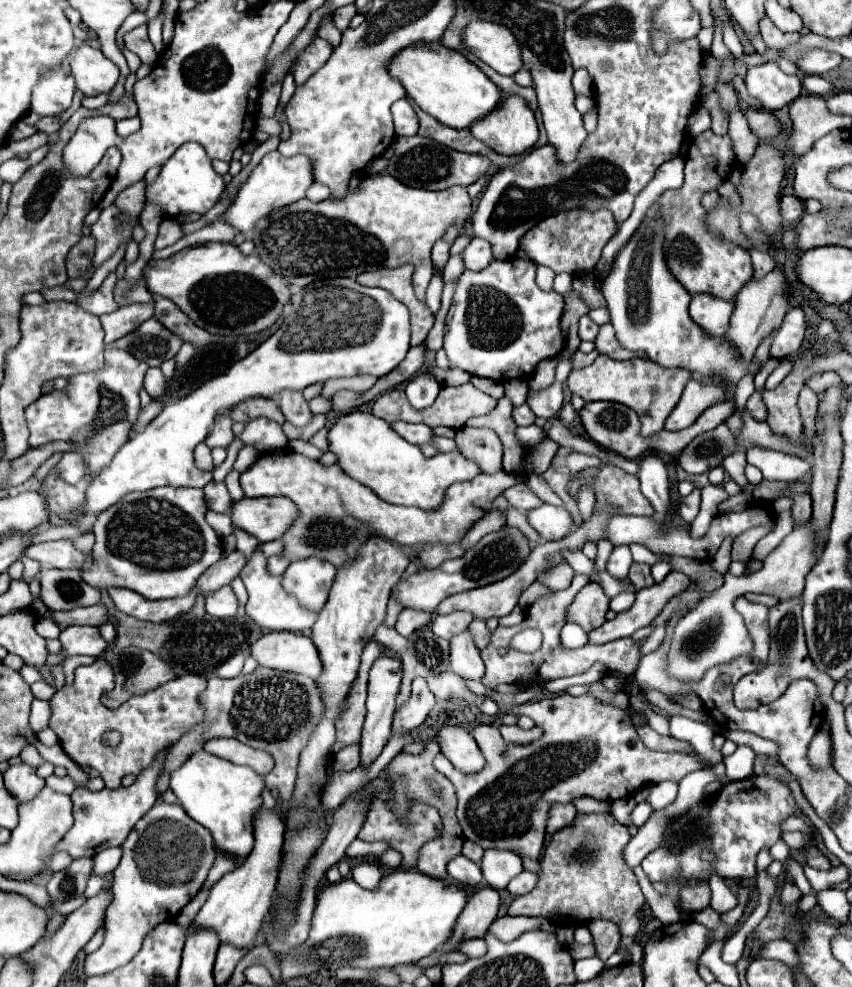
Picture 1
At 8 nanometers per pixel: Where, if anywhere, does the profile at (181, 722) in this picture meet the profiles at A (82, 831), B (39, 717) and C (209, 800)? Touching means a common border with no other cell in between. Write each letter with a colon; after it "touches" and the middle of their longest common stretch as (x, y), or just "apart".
A: touches (152, 762)
B: touches (51, 712)
C: apart

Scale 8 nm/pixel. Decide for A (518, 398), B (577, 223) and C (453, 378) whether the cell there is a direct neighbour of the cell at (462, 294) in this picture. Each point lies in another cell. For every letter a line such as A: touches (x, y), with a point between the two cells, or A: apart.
A: touches (514, 378)
B: touches (531, 261)
C: touches (462, 369)

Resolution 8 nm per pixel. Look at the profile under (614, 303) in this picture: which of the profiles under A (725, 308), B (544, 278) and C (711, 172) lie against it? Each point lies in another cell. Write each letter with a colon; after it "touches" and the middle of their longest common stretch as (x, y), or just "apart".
A: touches (698, 324)
B: apart
C: touches (664, 256)

